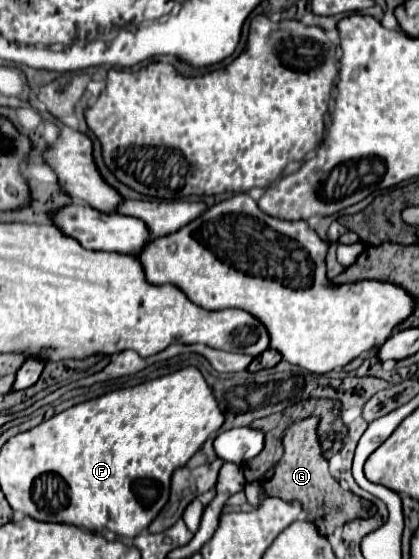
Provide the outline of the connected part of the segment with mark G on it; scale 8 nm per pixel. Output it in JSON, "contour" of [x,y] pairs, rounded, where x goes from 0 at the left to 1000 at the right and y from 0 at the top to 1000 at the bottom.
{"contour":[[[737,744],[728,751],[709,751],[699,755],[680,776],[675,776],[675,816],[661,826],[661,834],[632,848],[632,855],[623,859],[623,873],[628,873],[628,891],[656,887],[671,891],[680,898],[714,898],[733,916],[733,930],[752,937],[757,952],[766,952],[766,959],[790,959],[809,941],[847,930],[847,927],[885,927],[900,909],[847,887],[842,880],[819,877],[800,855],[785,848],[785,830],[766,812],[766,798],[761,798],[761,784],[757,784],[757,758],[761,748],[757,744]]]}

